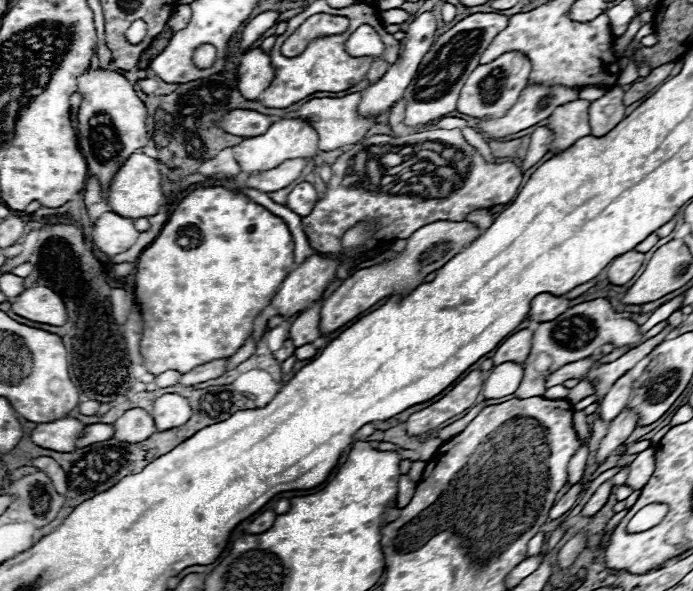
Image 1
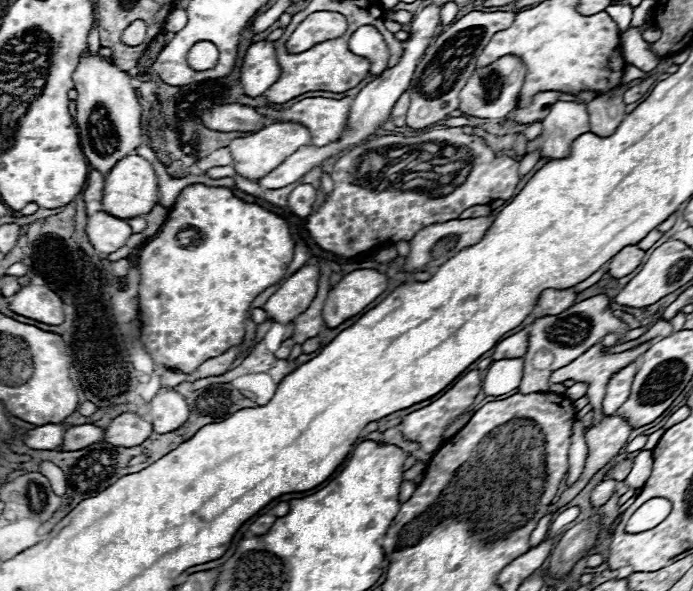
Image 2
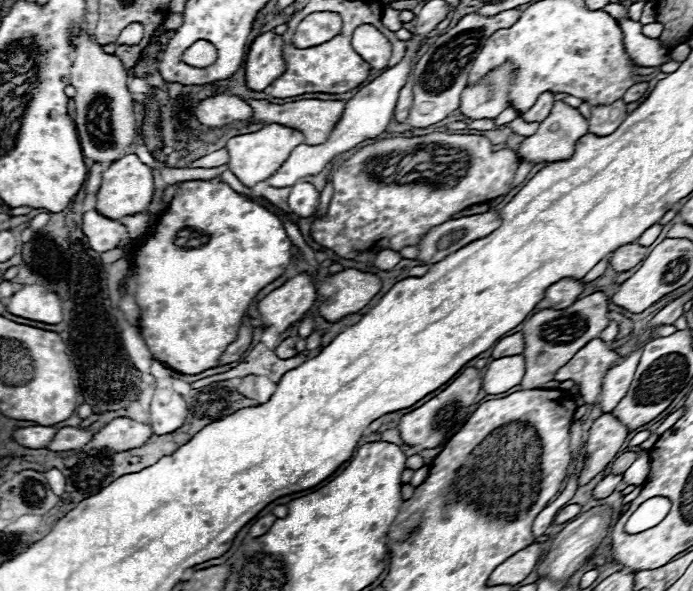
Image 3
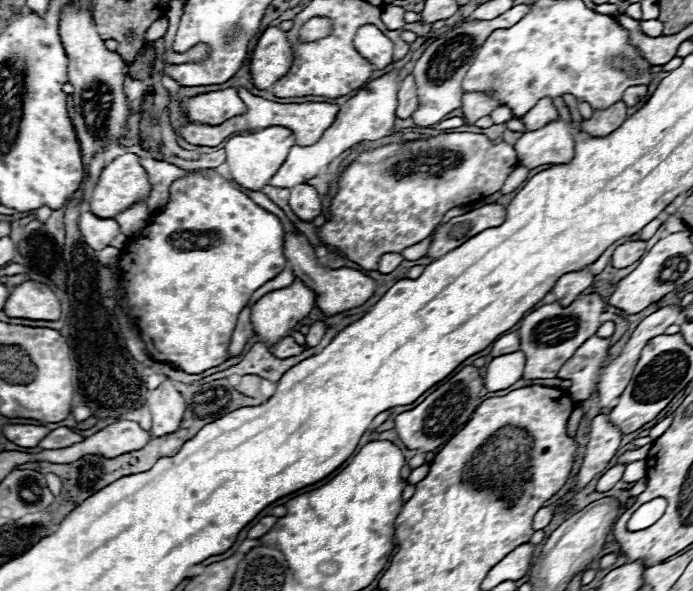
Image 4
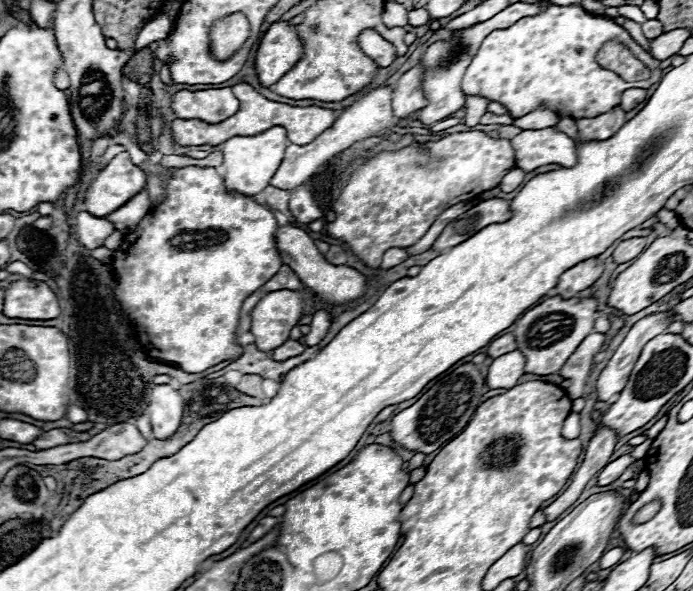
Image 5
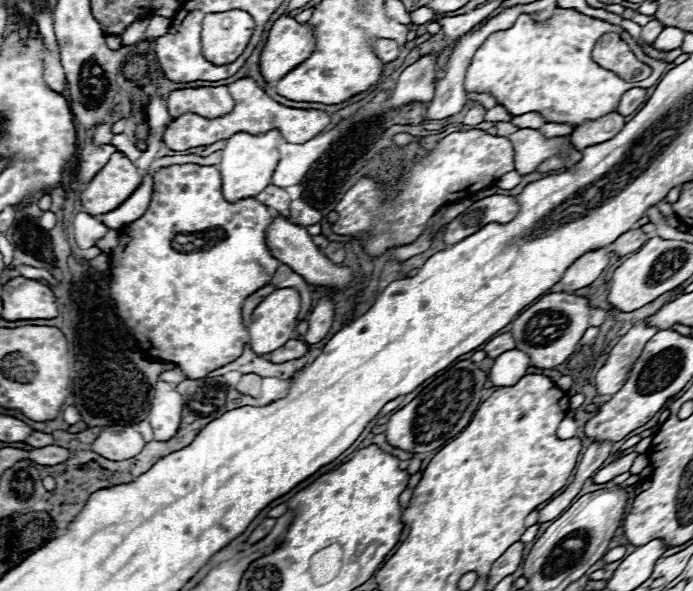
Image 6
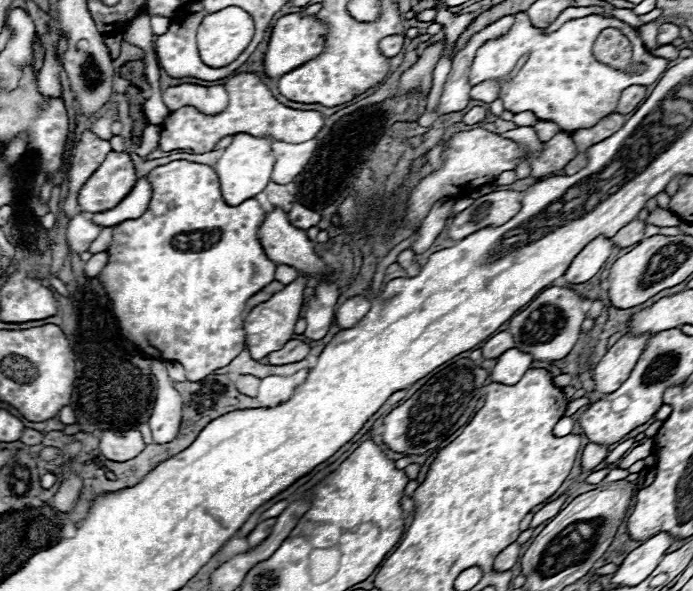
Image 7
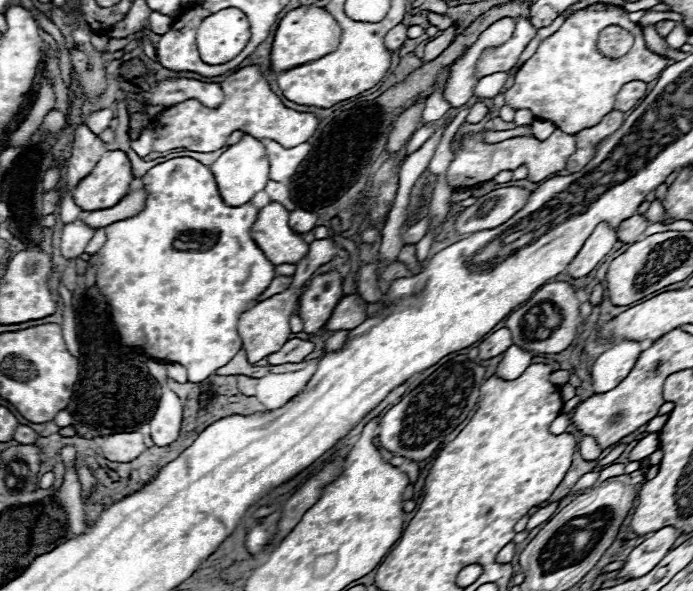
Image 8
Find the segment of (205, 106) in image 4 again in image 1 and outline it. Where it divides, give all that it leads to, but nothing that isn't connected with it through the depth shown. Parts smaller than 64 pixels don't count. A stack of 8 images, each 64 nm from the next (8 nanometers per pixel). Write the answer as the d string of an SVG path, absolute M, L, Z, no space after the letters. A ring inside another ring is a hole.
M232 110L228 112L218 124L226 132L240 136L240 138L252 138L264 134L278 118L274 116L264 116L254 110Z

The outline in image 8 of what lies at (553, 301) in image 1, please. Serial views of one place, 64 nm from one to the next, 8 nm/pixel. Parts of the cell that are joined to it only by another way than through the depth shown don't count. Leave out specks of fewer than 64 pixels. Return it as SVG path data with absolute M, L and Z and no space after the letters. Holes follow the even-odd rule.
M600 224L596 232L592 232L592 236L584 242L576 258L570 262L568 274L572 278L586 278L604 260L604 256L612 250L614 244L616 244L616 232L606 224Z

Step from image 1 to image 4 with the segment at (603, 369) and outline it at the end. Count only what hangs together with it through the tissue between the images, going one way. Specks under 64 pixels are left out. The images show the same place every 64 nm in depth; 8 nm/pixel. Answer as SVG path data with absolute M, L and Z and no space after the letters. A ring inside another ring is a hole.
M592 336L560 368L558 378L572 380L572 386L568 390L572 400L576 402L588 400L596 392L598 376L602 372L606 358L608 358L608 340Z

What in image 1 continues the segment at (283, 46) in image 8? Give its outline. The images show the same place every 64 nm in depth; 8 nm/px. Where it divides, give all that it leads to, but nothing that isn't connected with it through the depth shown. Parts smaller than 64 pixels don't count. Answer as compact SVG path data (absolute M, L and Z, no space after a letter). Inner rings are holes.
M260 48L248 50L238 64L238 90L246 100L256 100L272 80L270 56Z

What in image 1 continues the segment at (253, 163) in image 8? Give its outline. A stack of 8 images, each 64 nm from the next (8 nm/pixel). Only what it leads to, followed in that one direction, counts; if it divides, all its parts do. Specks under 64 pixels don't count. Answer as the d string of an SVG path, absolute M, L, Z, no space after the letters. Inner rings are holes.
M282 118L278 122L274 122L266 134L262 136L254 136L254 138L246 138L240 144L236 144L234 148L236 160L242 166L242 170L248 172L258 172L258 170L272 170L276 166L280 166L286 160L294 160L294 158L312 158L318 152L318 134L312 128L312 124L308 124L302 118Z

